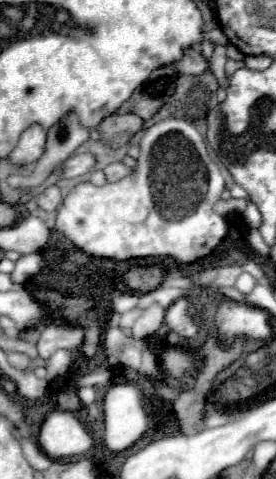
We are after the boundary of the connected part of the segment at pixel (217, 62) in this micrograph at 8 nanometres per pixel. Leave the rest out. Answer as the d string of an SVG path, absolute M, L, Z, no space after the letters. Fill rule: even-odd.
M215 47L215 53L213 53L213 57L209 59L209 65L211 65L211 73L217 77L217 81L219 81L219 85L221 85L223 89L227 89L227 83L229 83L229 77L227 77L225 71L223 71L225 61L227 61L227 57L225 57L225 47Z

